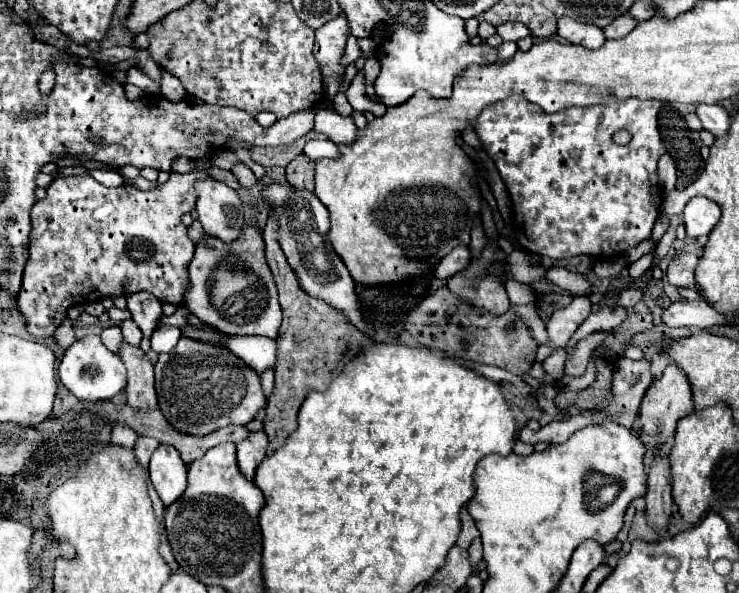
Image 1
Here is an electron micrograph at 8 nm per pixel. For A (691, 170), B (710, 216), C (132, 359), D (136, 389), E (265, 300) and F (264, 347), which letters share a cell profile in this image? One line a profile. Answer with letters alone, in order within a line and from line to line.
A
B
C D
E
F

